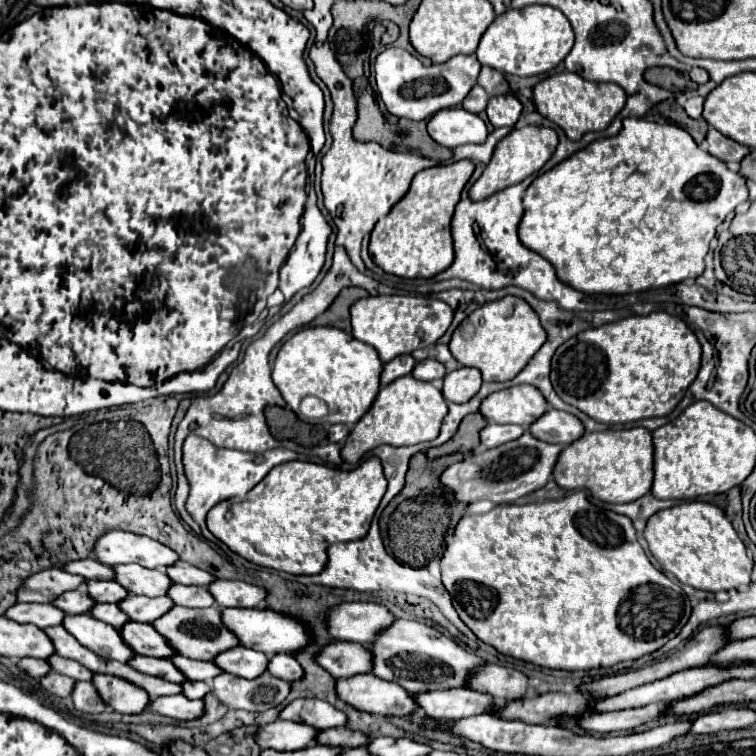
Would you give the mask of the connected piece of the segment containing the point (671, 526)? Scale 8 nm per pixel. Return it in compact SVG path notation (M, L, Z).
M683 502L673 508L661 510L653 514L647 520L647 528L643 532L651 554L661 562L661 566L671 572L681 584L693 586L697 590L705 592L719 592L719 590L731 590L739 586L749 586L751 584L751 572L753 572L753 560L747 556L747 548L737 536L735 528L731 526L729 518L721 508L709 502Z

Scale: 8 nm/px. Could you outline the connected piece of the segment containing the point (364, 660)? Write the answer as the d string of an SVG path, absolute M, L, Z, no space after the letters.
M333 642L325 646L317 662L325 666L335 678L351 678L355 674L373 672L373 654L367 646L357 646L353 642Z

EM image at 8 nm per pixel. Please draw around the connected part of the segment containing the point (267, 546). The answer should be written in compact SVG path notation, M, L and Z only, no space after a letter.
M375 456L349 472L313 462L285 462L275 466L245 496L213 506L207 514L207 528L257 566L287 574L323 570L329 544L359 540L367 534L385 490L383 466Z

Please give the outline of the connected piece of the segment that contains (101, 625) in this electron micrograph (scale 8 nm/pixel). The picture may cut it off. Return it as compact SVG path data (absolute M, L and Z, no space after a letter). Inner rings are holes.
M91 614L69 616L69 618L65 618L63 626L83 646L93 650L95 654L101 654L101 658L129 662L135 656L135 652L125 644L125 640L123 640L119 630L115 630L113 626L109 626L105 622L99 622Z

